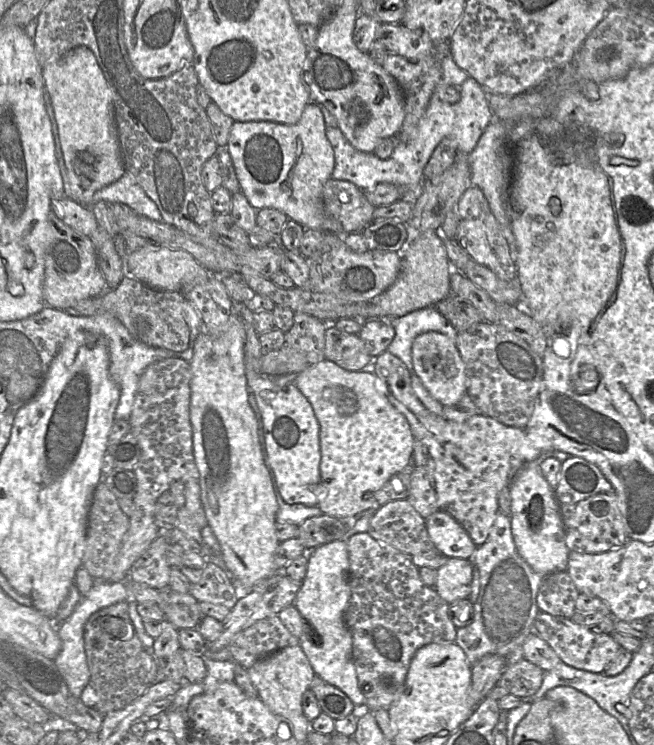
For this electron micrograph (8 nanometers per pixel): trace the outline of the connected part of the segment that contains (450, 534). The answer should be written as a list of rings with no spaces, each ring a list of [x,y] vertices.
[[[438,510],[425,518],[429,538],[447,558],[470,559],[476,550],[466,530],[448,513]]]

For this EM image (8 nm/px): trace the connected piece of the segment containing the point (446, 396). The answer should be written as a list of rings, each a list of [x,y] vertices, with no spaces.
[[[429,331],[418,335],[412,344],[413,371],[421,380],[430,395],[443,406],[457,404],[467,393],[465,364],[456,343],[448,336]]]

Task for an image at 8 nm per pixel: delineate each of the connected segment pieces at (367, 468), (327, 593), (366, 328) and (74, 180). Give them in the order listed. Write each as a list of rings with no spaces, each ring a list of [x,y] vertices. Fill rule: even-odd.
[[[322,359],[297,374],[293,383],[312,405],[320,425],[320,476],[324,491],[317,507],[324,515],[336,518],[361,517],[367,510],[377,511],[381,506],[373,494],[393,475],[412,464],[415,439],[407,419],[391,404],[375,373],[347,371]]]
[[[335,540],[308,551],[306,575],[297,592],[294,606],[312,629],[312,636],[304,632],[299,638],[299,645],[315,675],[344,692],[357,707],[365,705],[365,696],[358,685],[352,653],[352,635],[345,622],[350,594],[346,541]]]
[[[369,319],[362,322],[363,325],[358,335],[367,353],[372,358],[377,358],[387,351],[395,336],[395,329],[388,319]]]
[[[86,46],[75,47],[49,61],[43,67],[42,75],[58,125],[75,202],[90,206],[94,193],[127,173],[118,139],[111,90],[95,55]]]

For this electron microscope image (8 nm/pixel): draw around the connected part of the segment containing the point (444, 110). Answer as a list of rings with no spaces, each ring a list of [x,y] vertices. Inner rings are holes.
[[[452,55],[440,58],[440,63],[442,79],[415,127],[415,136],[408,141],[398,139],[389,158],[381,159],[373,152],[357,150],[338,127],[326,127],[326,137],[334,152],[333,179],[350,181],[363,191],[373,190],[378,183],[392,183],[399,186],[403,190],[403,198],[407,198],[415,195],[422,185],[424,168],[442,139],[451,138],[462,153],[470,154],[473,151],[487,126],[495,119],[486,90],[457,66]],[[450,86],[458,87],[460,91],[460,100],[455,104],[441,100],[441,91]]]

